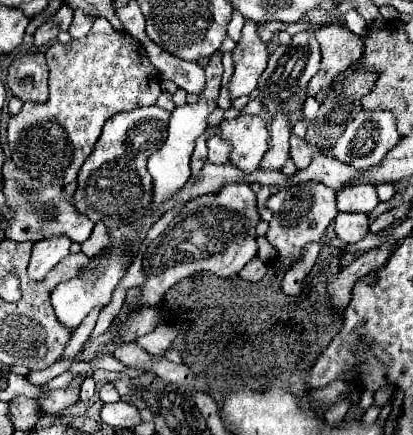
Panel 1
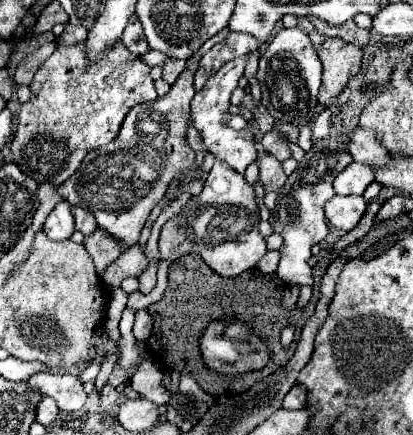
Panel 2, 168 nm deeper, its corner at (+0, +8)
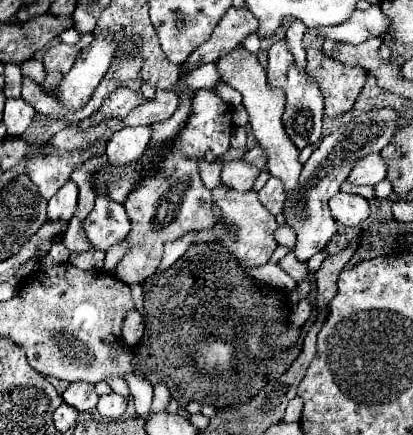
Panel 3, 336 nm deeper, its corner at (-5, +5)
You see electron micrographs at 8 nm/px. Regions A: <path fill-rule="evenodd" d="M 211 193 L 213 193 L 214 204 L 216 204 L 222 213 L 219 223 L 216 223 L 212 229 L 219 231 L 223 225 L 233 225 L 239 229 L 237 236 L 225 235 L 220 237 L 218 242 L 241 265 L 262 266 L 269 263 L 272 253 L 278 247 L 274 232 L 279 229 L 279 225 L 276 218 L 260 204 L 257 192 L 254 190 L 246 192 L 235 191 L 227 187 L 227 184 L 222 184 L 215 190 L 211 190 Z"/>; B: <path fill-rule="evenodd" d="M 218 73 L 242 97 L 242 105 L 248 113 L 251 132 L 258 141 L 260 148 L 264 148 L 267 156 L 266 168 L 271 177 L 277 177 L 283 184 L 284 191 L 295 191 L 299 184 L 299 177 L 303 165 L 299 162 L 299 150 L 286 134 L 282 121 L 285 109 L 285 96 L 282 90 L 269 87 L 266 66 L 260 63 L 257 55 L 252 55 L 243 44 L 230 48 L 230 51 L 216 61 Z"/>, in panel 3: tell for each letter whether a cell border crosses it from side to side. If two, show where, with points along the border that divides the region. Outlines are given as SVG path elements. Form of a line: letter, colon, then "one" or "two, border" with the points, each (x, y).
A: one
B: one

